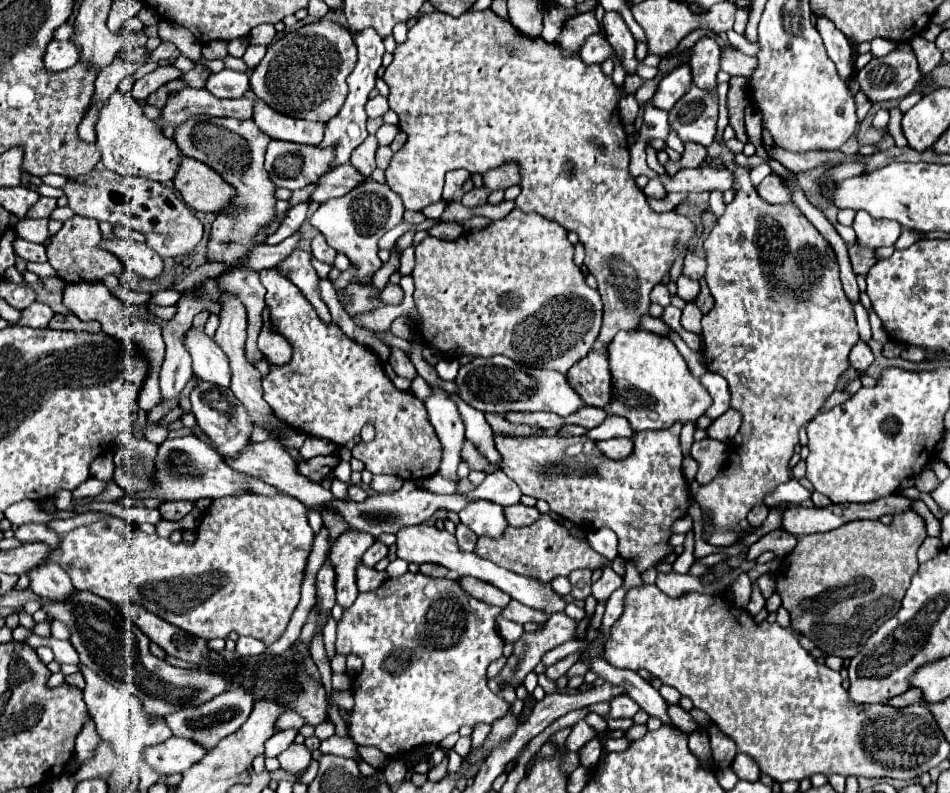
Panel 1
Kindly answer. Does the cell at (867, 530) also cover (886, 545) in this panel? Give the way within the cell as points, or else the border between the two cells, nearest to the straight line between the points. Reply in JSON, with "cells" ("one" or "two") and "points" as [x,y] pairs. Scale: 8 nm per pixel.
{"cells":"one","points":[[873,542]]}

